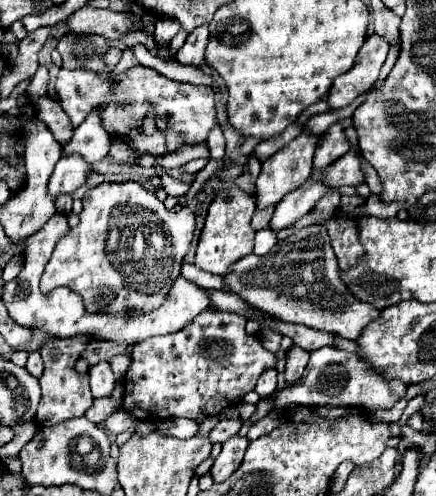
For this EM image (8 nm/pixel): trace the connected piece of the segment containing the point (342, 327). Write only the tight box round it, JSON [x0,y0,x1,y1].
[223,225,379,339]

